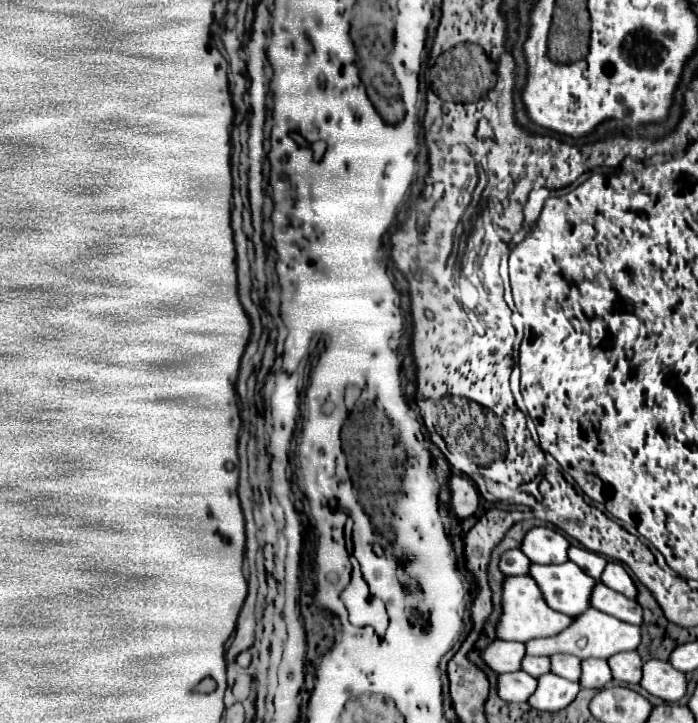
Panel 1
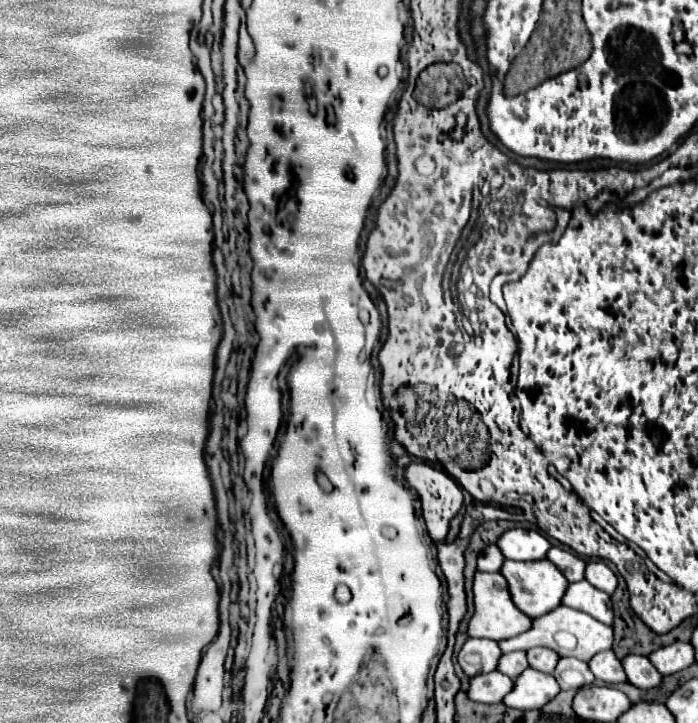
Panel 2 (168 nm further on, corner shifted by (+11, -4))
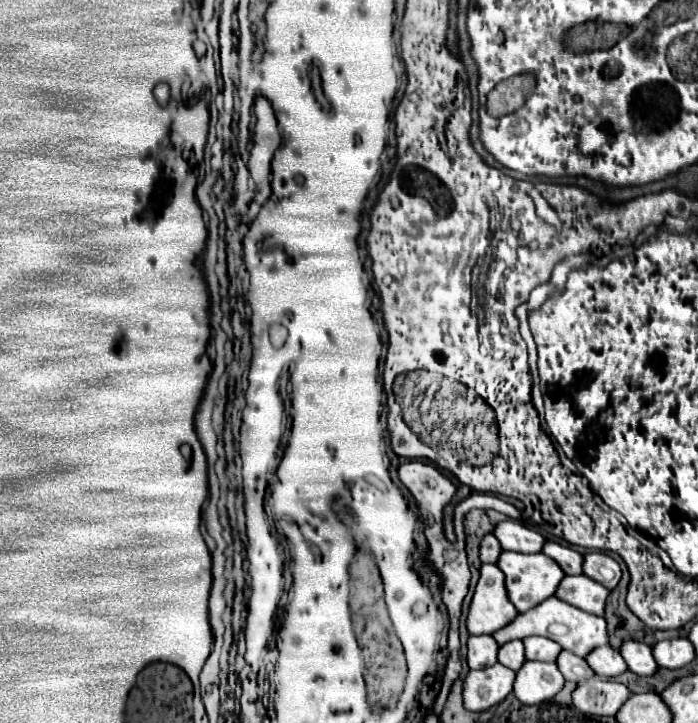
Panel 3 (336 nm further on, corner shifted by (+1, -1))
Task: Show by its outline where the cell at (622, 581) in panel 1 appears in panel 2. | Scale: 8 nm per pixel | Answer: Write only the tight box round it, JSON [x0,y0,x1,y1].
[585,562,617,594]

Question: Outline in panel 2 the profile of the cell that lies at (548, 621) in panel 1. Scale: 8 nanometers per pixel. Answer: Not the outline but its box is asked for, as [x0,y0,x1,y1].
[467,572,531,640]

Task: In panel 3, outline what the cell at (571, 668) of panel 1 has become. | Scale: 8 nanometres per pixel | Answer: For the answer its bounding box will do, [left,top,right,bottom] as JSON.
[525,637,561,661]

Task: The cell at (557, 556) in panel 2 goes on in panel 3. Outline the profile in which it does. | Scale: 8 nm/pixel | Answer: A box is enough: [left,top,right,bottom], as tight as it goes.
[543,541,583,575]

